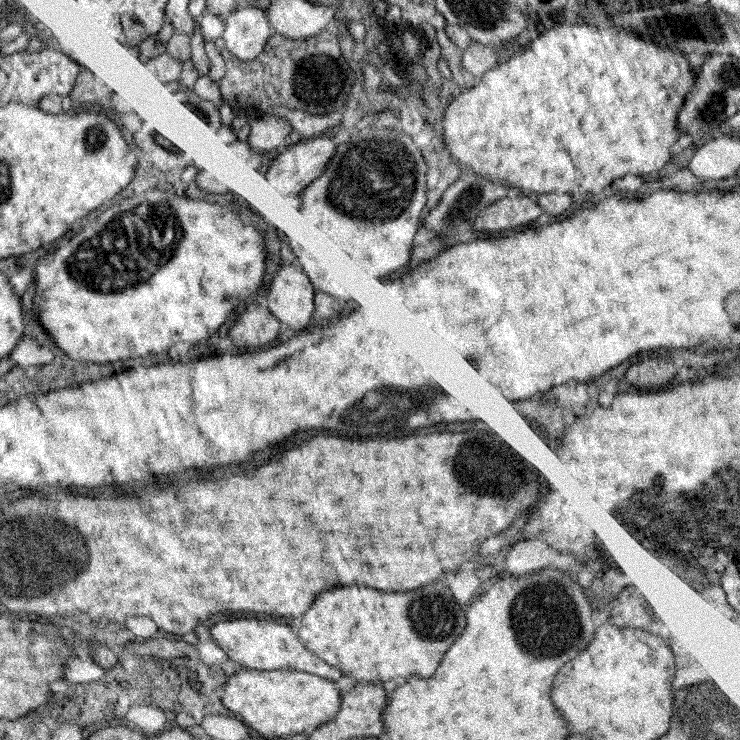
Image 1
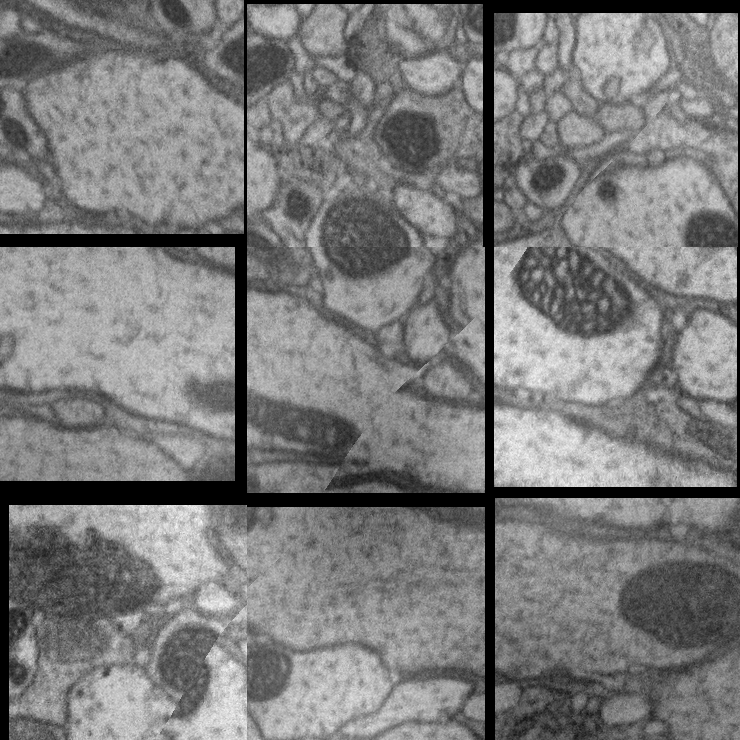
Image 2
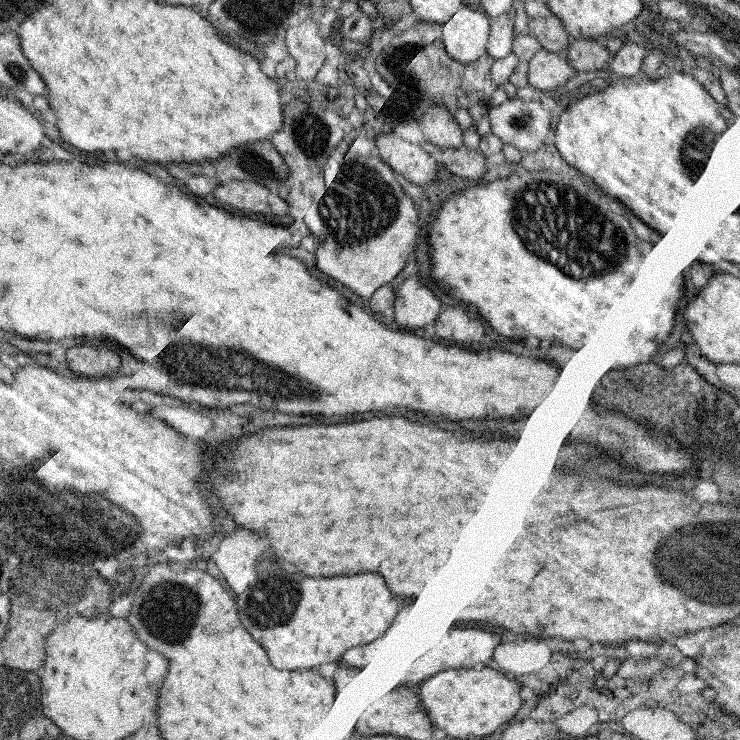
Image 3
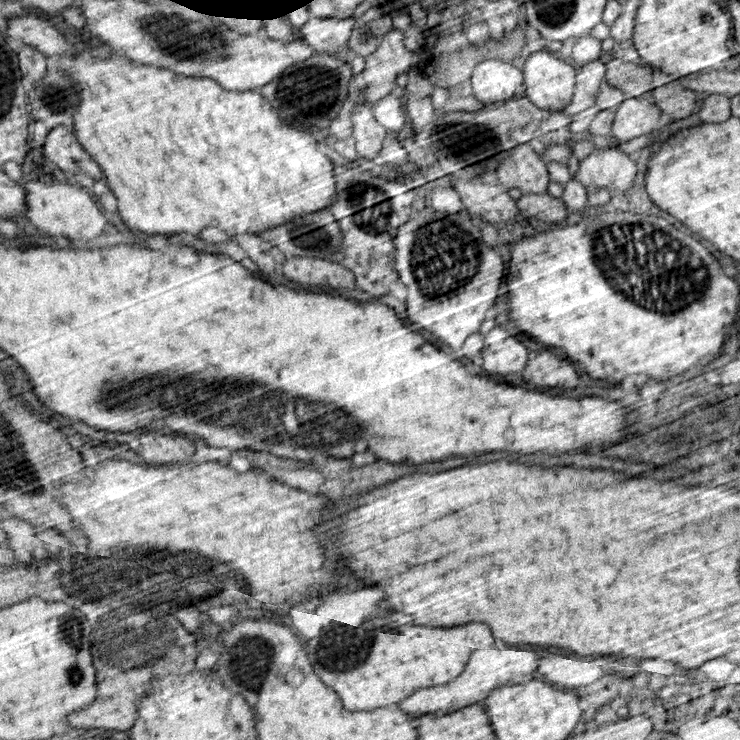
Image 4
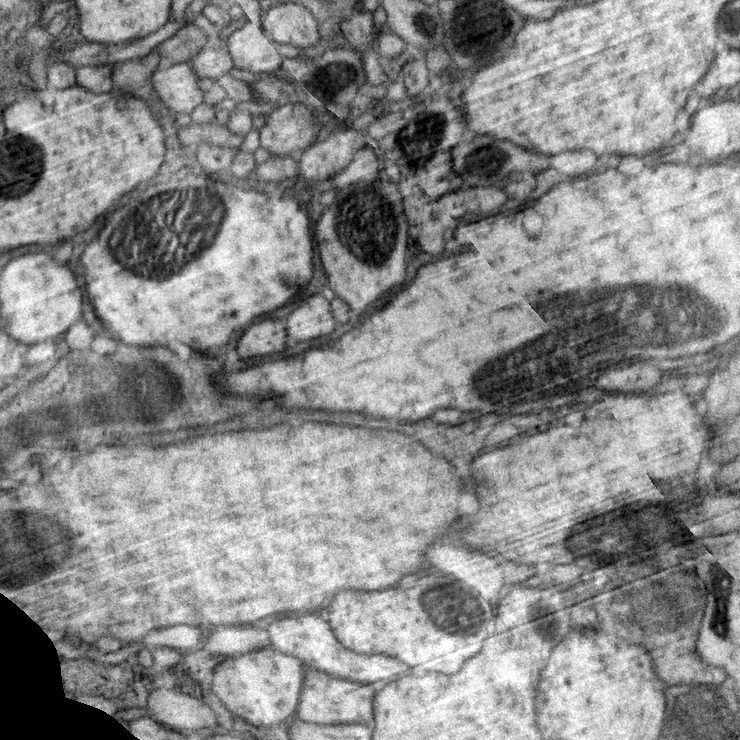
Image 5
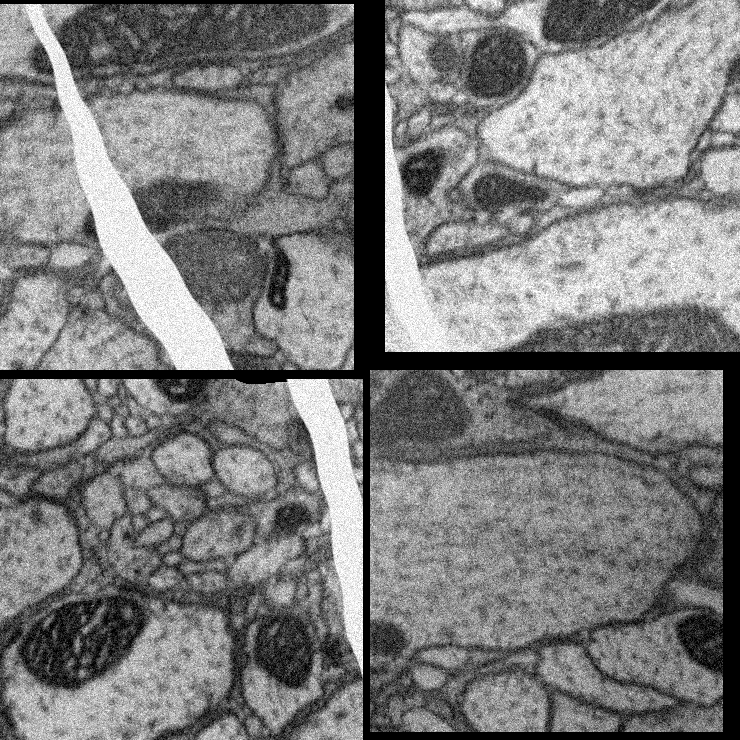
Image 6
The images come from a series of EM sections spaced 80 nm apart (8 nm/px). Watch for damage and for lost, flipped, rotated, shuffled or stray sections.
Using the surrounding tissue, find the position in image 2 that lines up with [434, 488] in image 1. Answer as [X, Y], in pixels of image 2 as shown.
[279, 528]

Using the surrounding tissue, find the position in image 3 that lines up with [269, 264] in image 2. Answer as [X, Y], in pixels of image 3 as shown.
[281, 202]

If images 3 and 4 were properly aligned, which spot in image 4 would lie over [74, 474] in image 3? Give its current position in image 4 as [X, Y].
[170, 533]

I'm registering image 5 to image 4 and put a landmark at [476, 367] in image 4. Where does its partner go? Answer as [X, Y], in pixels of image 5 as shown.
[340, 330]

